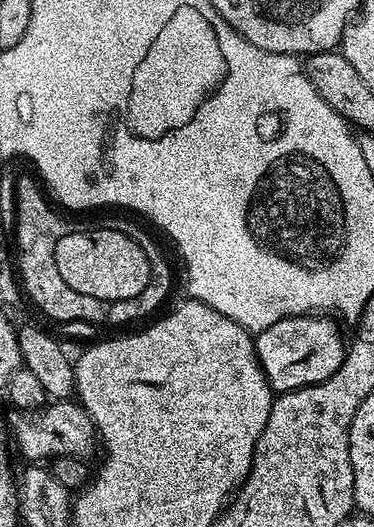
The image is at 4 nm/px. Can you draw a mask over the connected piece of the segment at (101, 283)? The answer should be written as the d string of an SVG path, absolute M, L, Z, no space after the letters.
M72 229L71 234L57 240L55 263L57 272L61 272L69 288L110 304L125 304L137 296L137 292L144 290L145 284L149 284L151 279L151 265L141 250L141 244L135 243L121 231Z

